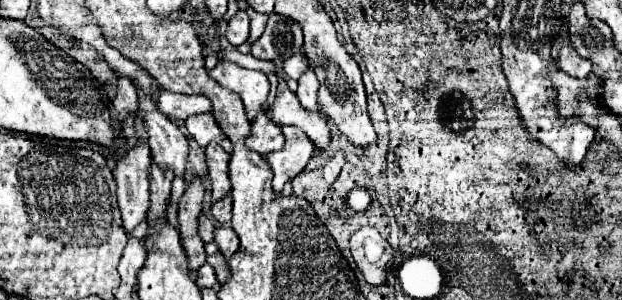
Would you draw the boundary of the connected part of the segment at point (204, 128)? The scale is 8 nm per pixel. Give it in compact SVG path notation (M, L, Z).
M199 113L199 115L191 115L185 121L185 127L189 131L189 135L201 145L207 147L211 141L217 141L219 145L223 145L225 151L231 153L231 141L227 139L227 135L219 129L219 125L215 123L211 113Z

